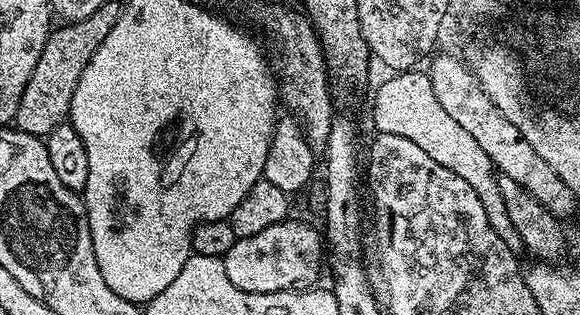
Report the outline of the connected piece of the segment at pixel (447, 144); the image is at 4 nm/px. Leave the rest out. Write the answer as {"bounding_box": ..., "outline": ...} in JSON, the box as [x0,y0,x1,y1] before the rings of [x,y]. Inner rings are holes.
{"bounding_box":[371,70,523,250],"outline":[[[412,70],[388,75],[388,80],[375,92],[375,105],[371,108],[371,120],[375,123],[374,131],[385,134],[401,134],[401,138],[409,138],[409,142],[417,142],[429,158],[433,158],[441,166],[449,166],[453,174],[461,174],[473,190],[477,190],[477,198],[485,206],[485,214],[489,214],[489,226],[497,230],[497,234],[505,242],[505,246],[519,250],[523,248],[521,238],[513,226],[512,219],[505,212],[505,202],[501,199],[501,190],[497,173],[489,154],[481,150],[481,145],[469,135],[462,126],[437,102],[437,94],[433,94],[433,82],[426,71]]]}

